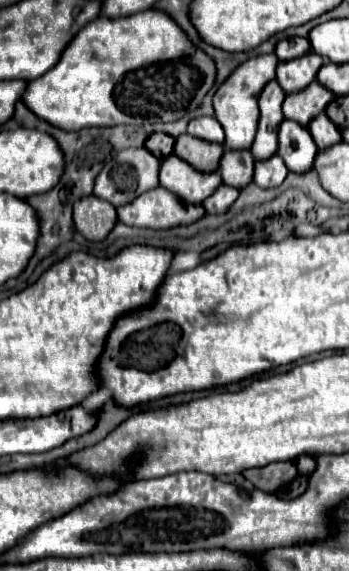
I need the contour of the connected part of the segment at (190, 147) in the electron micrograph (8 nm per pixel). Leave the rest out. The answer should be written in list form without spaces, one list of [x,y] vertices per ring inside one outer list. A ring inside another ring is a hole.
[[[188,133],[180,135],[176,139],[176,145],[174,145],[174,155],[182,157],[184,161],[188,161],[200,173],[218,171],[222,153],[224,153],[224,145],[208,143],[208,141],[190,137]]]

